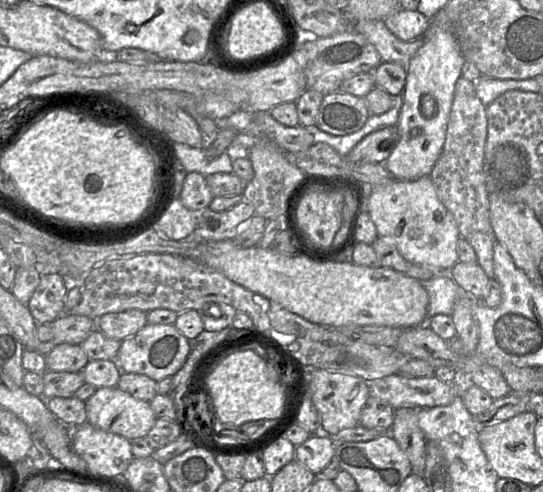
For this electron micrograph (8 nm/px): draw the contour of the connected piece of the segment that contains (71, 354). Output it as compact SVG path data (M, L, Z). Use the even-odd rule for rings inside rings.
M69 343L57 344L45 358L47 370L56 372L79 372L89 362L79 345Z

